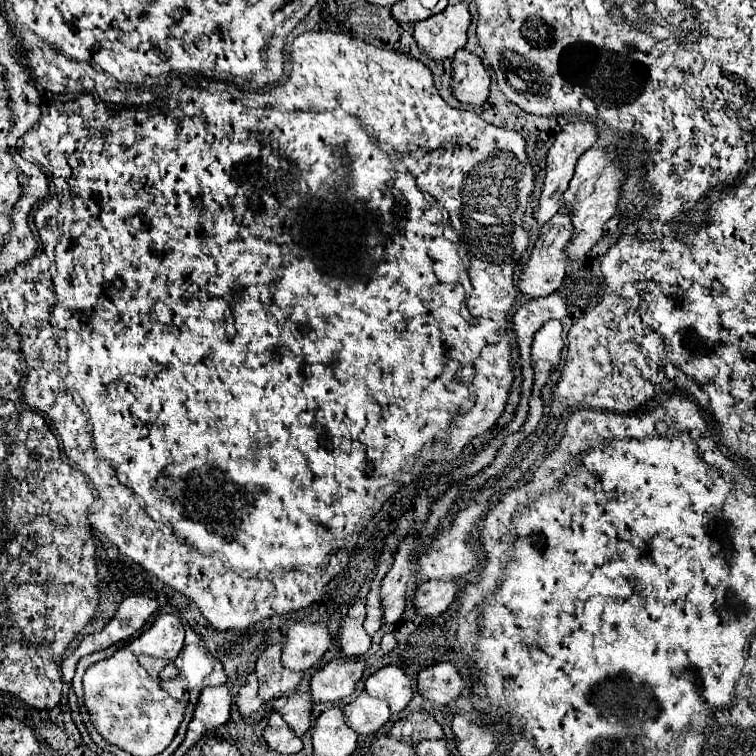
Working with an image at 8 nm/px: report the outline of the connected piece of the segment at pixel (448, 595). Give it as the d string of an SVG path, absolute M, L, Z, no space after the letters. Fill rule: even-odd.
M425 581L417 587L413 595L413 607L421 617L441 615L459 591L457 581Z

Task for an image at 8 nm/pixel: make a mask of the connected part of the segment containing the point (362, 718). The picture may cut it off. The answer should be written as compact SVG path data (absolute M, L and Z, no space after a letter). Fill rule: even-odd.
M365 691L359 693L349 705L343 707L347 725L361 735L371 735L389 721L389 705L383 699L369 697Z

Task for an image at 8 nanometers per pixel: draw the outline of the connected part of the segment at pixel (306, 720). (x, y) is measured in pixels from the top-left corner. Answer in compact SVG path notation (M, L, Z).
M289 693L273 703L273 711L277 711L283 721L291 727L297 737L303 737L311 727L311 699L307 693Z

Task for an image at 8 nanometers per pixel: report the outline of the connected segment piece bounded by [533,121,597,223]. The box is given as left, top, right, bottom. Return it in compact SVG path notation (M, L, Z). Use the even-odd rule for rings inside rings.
M569 123L567 127L563 127L563 131L555 137L555 143L551 145L549 153L547 153L547 169L545 169L545 181L543 181L543 191L539 195L539 205L533 213L537 223L545 223L549 221L557 211L559 211L559 201L561 195L567 191L567 185L573 177L575 171L575 163L577 159L597 141L597 133L595 133L595 125L593 123Z

